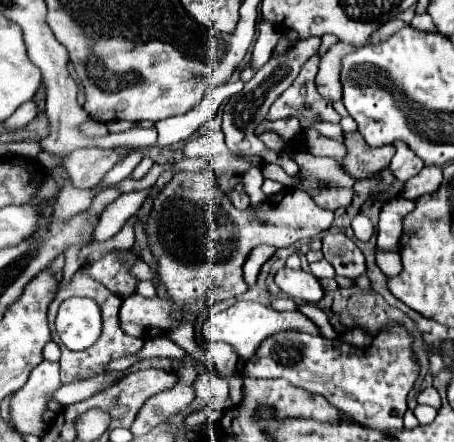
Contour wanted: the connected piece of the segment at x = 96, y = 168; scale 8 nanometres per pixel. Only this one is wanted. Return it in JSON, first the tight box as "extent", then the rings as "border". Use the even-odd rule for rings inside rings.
{"extent":[37,149,121,189],"border":[[[77,149],[73,153],[67,153],[65,157],[60,158],[41,151],[37,159],[47,169],[54,168],[56,163],[63,163],[63,167],[67,169],[69,177],[73,179],[73,185],[77,185],[79,189],[91,189],[95,185],[101,183],[101,179],[107,175],[107,171],[111,171],[119,161],[121,155],[113,149]]]}

